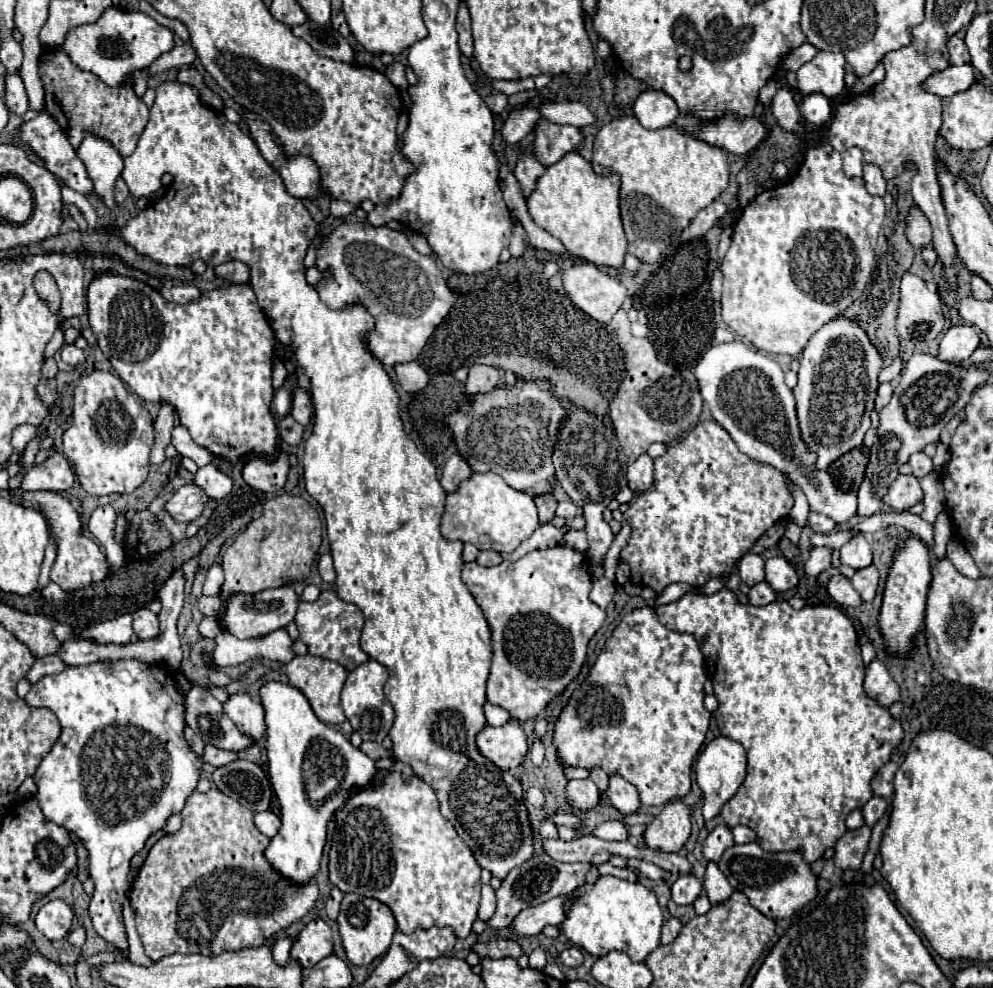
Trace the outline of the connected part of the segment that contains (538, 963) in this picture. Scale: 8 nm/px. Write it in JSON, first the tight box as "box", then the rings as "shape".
{"box":[529,948,547,970],"shape":[[[541,948],[535,949],[529,955],[529,966],[533,969],[543,970],[544,966],[547,964],[546,952]]]}

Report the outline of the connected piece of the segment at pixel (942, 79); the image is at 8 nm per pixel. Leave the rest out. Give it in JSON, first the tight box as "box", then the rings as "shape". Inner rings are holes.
{"box":[926,64,976,98],"shape":[[[966,64],[966,66],[948,66],[946,70],[940,70],[938,74],[932,74],[926,80],[926,90],[930,94],[938,94],[940,98],[950,98],[956,92],[968,90],[970,84],[976,80],[976,70]]]}

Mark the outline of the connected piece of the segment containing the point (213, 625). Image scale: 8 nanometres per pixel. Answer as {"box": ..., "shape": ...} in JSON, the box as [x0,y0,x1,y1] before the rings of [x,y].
{"box":[198,616,220,638],"shape":[[[204,616],[202,622],[200,622],[200,626],[198,626],[198,630],[200,630],[200,634],[204,638],[216,638],[216,634],[220,632],[220,626],[218,626],[218,622],[214,618]]]}

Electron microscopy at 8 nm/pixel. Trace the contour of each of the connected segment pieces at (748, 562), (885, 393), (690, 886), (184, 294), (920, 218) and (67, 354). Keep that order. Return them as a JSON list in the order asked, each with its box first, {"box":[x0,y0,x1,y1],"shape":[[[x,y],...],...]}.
[{"box":[738,554,764,586],"shape":[[[746,554],[738,562],[738,576],[744,584],[756,586],[764,580],[764,560],[760,554]]]},{"box":[876,382,892,410],"shape":[[[884,382],[880,384],[878,388],[878,396],[876,396],[876,410],[882,410],[892,398],[892,384],[890,382]]]},{"box":[672,874,702,904],"shape":[[[684,874],[672,884],[672,900],[676,904],[692,904],[702,892],[702,884],[694,874]]]},{"box":[160,284,200,304],"shape":[[[180,284],[180,286],[174,286],[174,288],[160,288],[160,294],[170,300],[170,302],[176,302],[176,304],[186,304],[186,302],[192,302],[192,300],[198,300],[200,298],[200,290],[196,286],[190,286],[190,284]]]},{"box":[906,208,936,262],"shape":[[[912,208],[906,222],[906,236],[912,246],[920,248],[924,262],[936,262],[936,250],[932,248],[932,230],[928,218],[920,212],[920,208]]]},{"box":[60,344,84,364],"shape":[[[64,344],[60,348],[60,356],[62,356],[62,362],[66,362],[66,364],[80,364],[80,362],[84,362],[84,352],[80,348],[76,348],[74,344]]]}]

